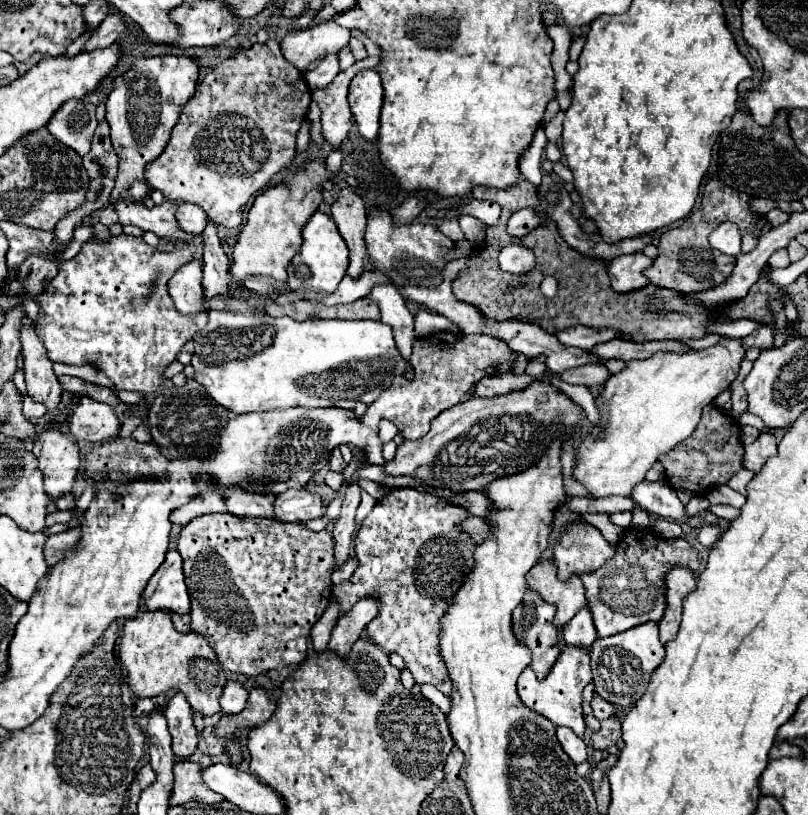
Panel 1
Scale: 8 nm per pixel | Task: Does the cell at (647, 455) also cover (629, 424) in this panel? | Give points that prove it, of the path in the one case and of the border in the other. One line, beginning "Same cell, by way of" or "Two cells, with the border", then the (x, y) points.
Same cell, by way of (639, 439)

